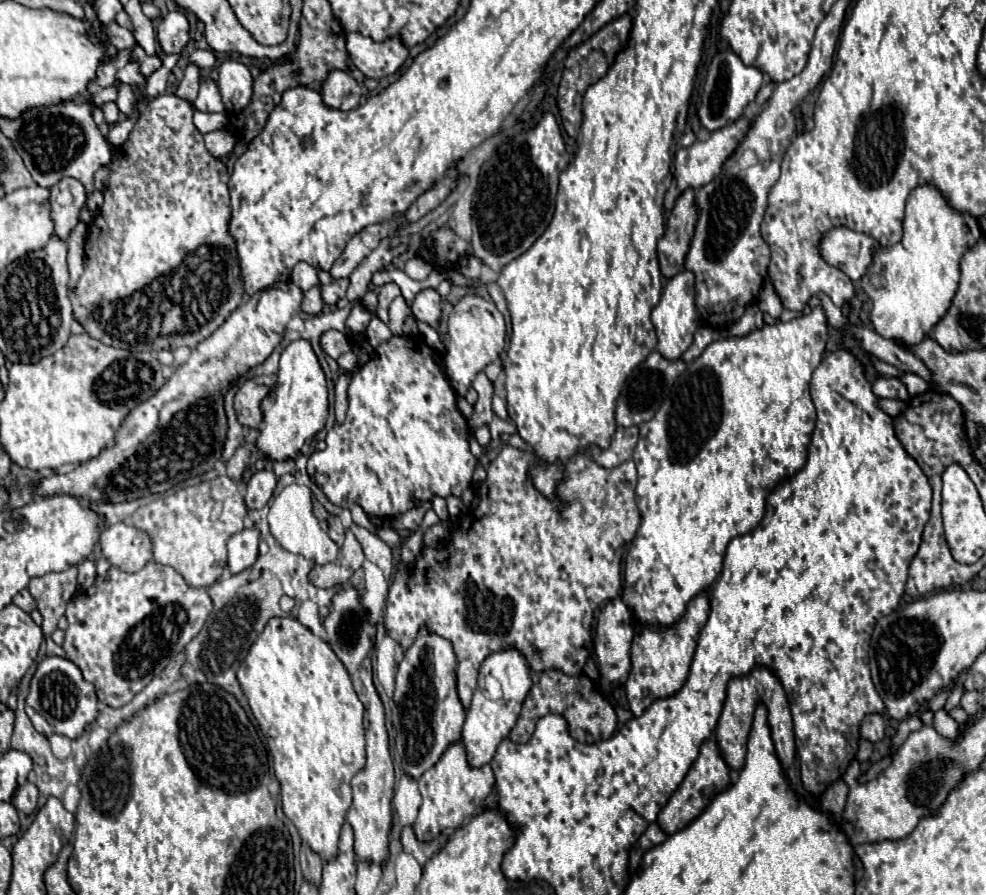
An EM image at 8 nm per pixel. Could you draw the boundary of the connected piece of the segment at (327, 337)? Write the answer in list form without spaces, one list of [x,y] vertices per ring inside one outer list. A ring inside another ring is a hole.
[[[326,331],[324,335],[322,335],[322,339],[320,339],[320,343],[322,343],[322,349],[332,357],[332,359],[338,359],[342,353],[346,353],[346,351],[350,351],[350,339],[348,339],[348,335],[346,333],[340,333],[340,331]]]

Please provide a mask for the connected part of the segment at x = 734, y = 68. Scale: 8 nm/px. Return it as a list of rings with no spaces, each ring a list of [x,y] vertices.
[[[730,49],[714,55],[708,75],[706,75],[706,83],[704,83],[702,105],[698,109],[698,119],[700,119],[702,127],[706,127],[712,133],[712,131],[718,131],[718,129],[734,123],[736,119],[740,119],[744,107],[754,101],[762,81],[764,81],[764,75],[760,71],[756,71],[756,67],[746,67],[740,61],[740,57],[736,53],[732,53]]]

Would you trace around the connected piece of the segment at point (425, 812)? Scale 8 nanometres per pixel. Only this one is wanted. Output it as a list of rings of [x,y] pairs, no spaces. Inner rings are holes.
[[[454,743],[444,751],[440,761],[418,779],[418,785],[424,801],[414,823],[414,833],[418,841],[432,841],[432,831],[458,829],[476,813],[476,809],[484,803],[484,799],[494,787],[494,771],[490,765],[484,765],[482,769],[468,767],[464,747],[460,743]]]

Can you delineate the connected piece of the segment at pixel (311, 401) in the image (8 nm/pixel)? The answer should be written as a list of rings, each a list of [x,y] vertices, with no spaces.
[[[292,341],[280,357],[278,379],[272,391],[262,399],[262,429],[256,439],[260,457],[266,461],[286,461],[296,459],[302,445],[320,433],[328,417],[328,387],[322,367],[308,341]]]

